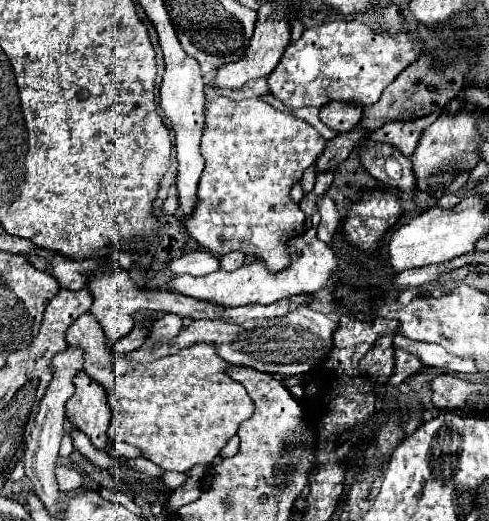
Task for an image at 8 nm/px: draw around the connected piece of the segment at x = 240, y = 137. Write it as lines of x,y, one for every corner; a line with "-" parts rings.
217,96
209,102
205,110
205,130
201,138
201,154
205,158
205,170
199,180
199,202
193,214
189,216
185,228
203,248
215,256
225,256
231,250
241,250
245,254
255,254
259,260
265,260
271,272
279,272
289,264
285,252
285,240
303,232
305,214
289,198
293,184
297,184
303,172
321,156
327,140
305,120
279,112
259,98
249,100
229,100

